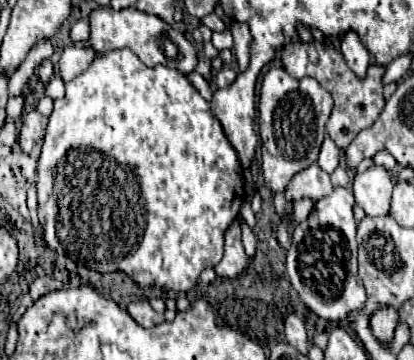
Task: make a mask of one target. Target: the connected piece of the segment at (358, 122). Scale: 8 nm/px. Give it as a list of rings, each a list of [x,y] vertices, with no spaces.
[[[313,41],[313,43],[287,43],[281,51],[281,59],[295,59],[297,53],[287,53],[285,51],[299,51],[301,47],[307,47],[309,53],[309,65],[307,65],[307,75],[315,77],[323,87],[329,89],[329,93],[333,95],[333,111],[331,117],[327,121],[327,133],[329,137],[341,147],[347,149],[347,145],[357,137],[359,131],[369,129],[377,117],[381,115],[383,107],[385,107],[385,99],[383,99],[383,75],[385,75],[385,65],[379,65],[375,61],[371,61],[365,79],[359,79],[343,61],[343,55],[337,51],[337,47],[331,41]]]

